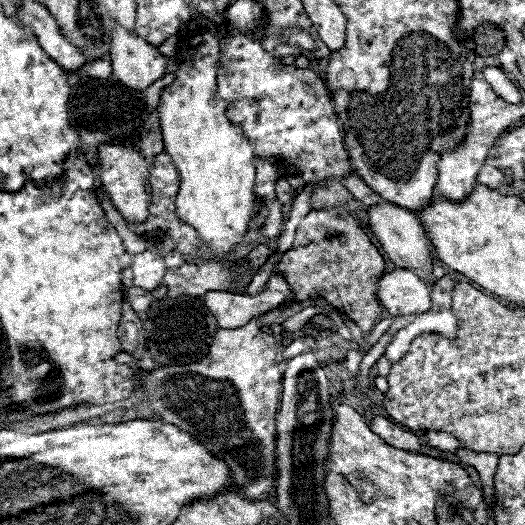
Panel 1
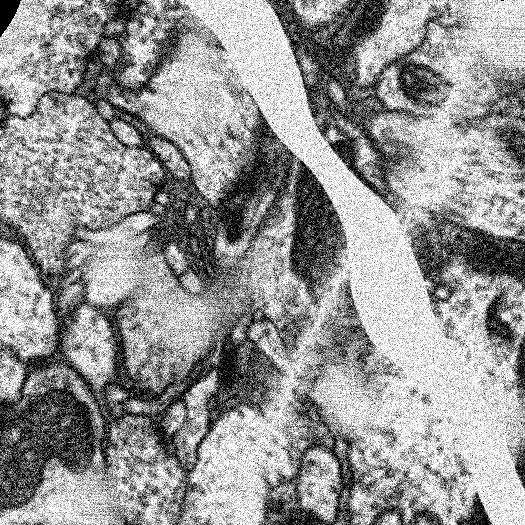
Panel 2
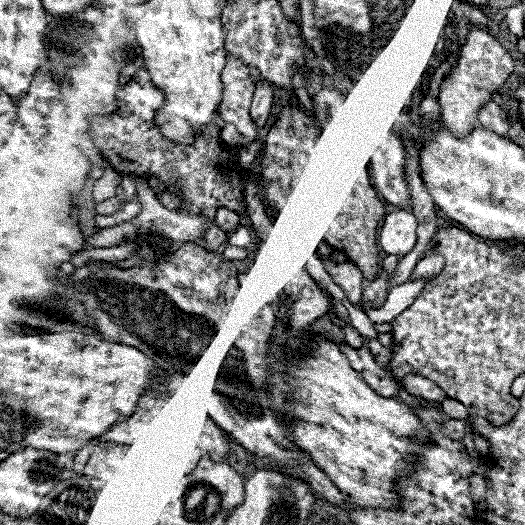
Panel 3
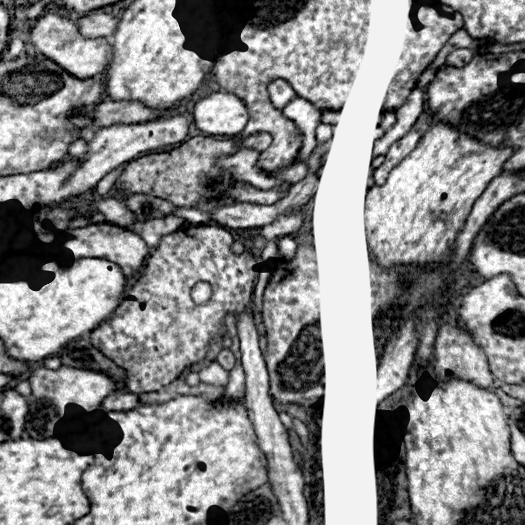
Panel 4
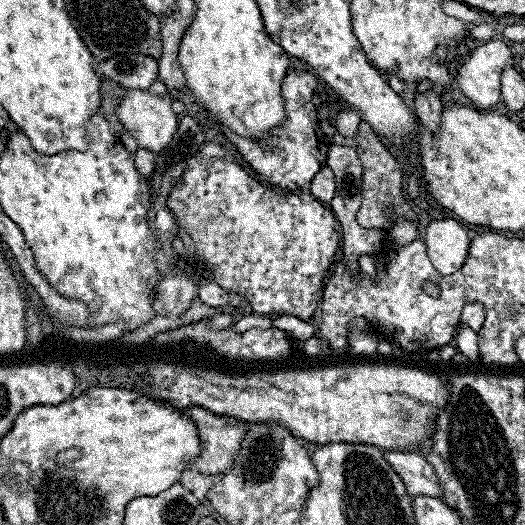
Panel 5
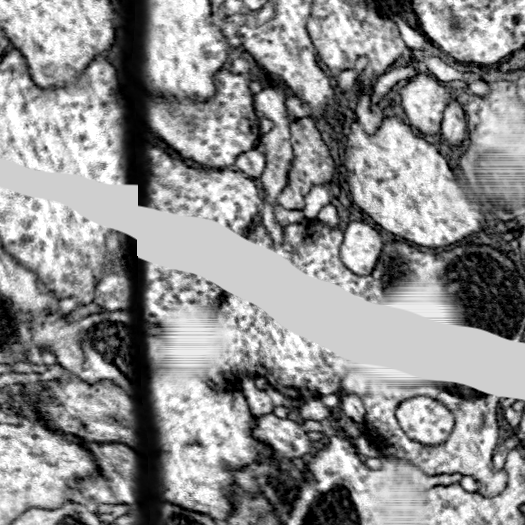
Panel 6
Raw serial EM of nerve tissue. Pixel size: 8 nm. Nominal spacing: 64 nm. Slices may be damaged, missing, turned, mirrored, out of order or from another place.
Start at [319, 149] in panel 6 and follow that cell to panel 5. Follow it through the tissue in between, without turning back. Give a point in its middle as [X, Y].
[382, 186]

